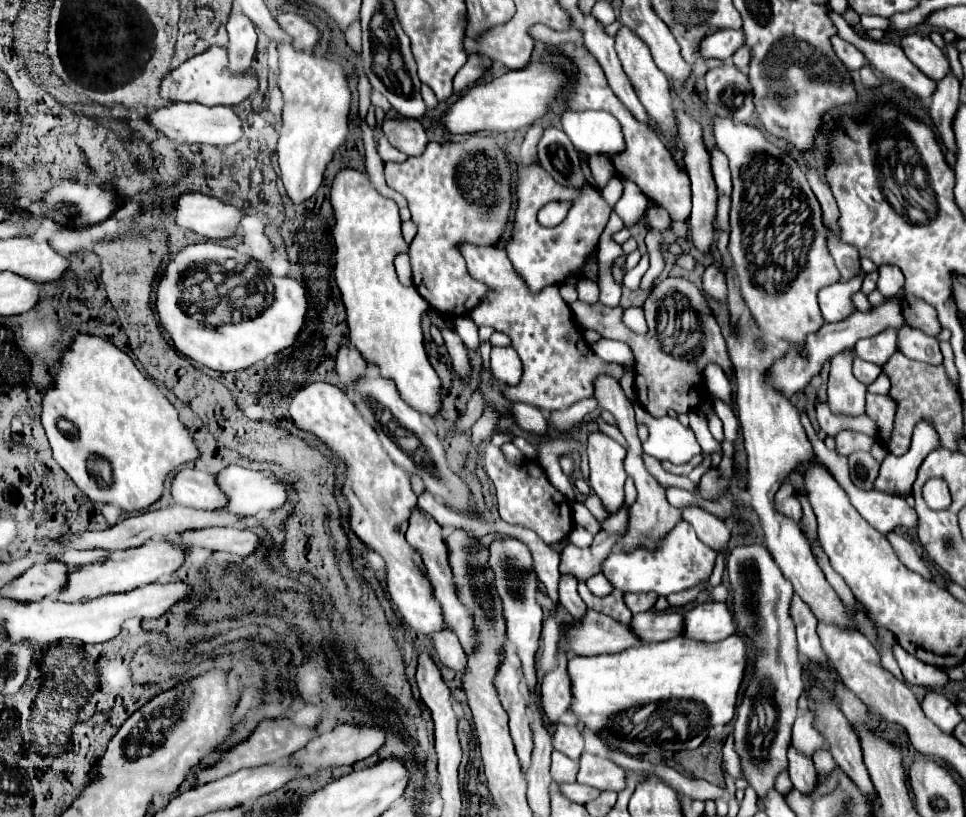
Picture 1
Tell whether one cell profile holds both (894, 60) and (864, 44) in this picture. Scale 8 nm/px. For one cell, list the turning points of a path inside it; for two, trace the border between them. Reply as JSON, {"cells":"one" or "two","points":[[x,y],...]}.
{"cells":"one","points":[[879,54]]}

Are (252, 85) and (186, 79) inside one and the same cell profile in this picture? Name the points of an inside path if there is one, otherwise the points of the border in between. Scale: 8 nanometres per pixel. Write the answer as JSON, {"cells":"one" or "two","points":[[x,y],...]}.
{"cells":"one","points":[[202,86]]}

